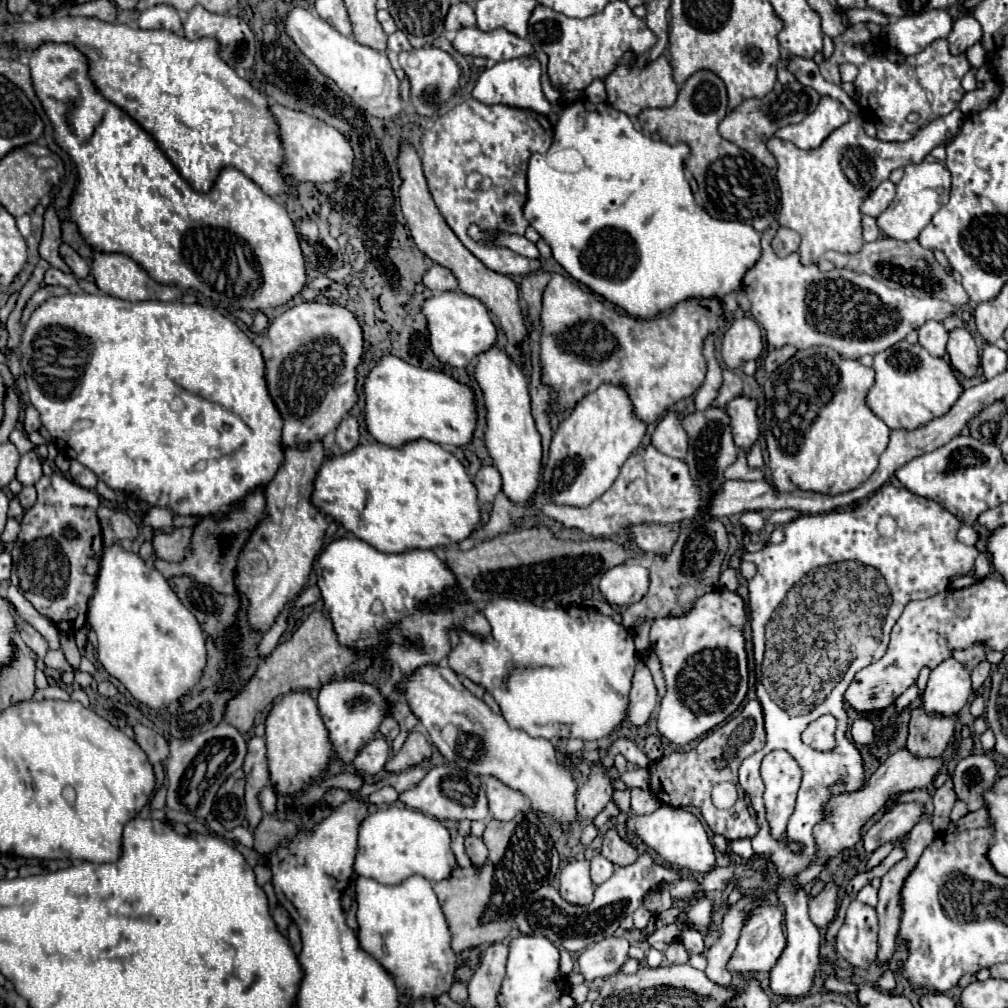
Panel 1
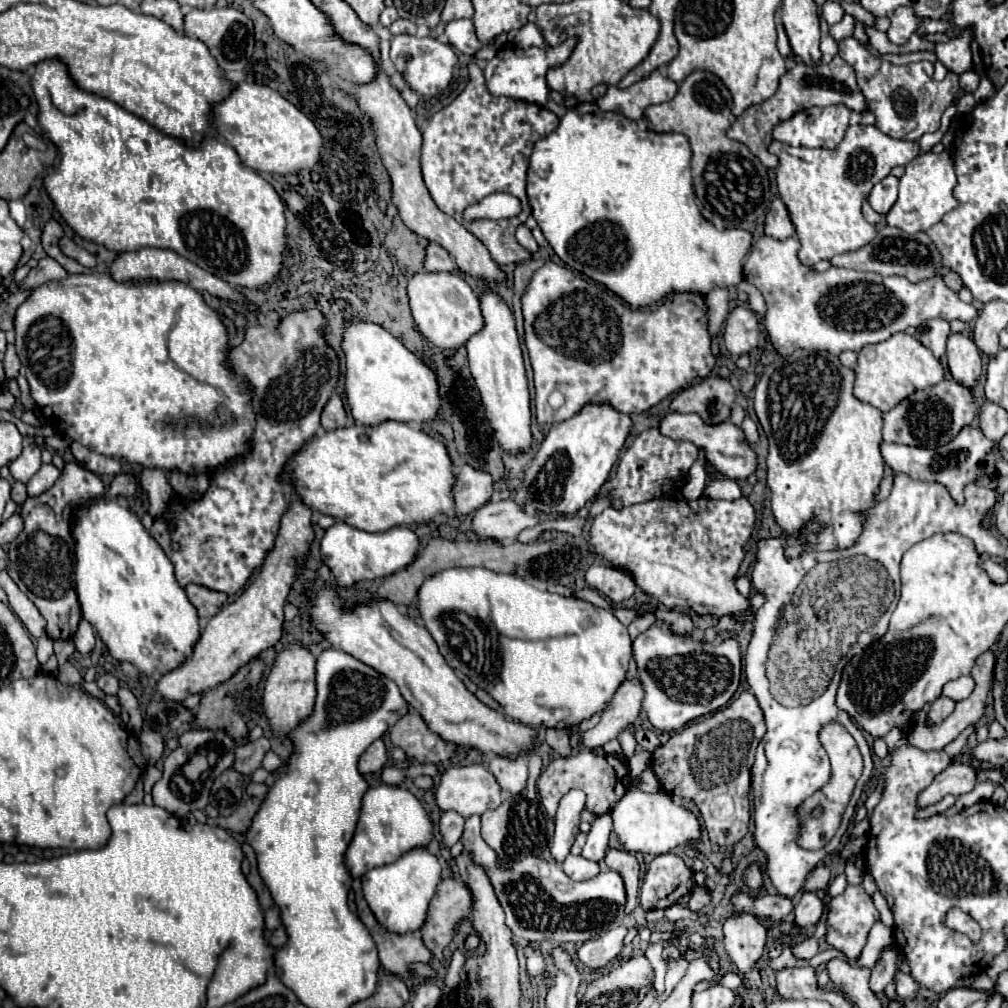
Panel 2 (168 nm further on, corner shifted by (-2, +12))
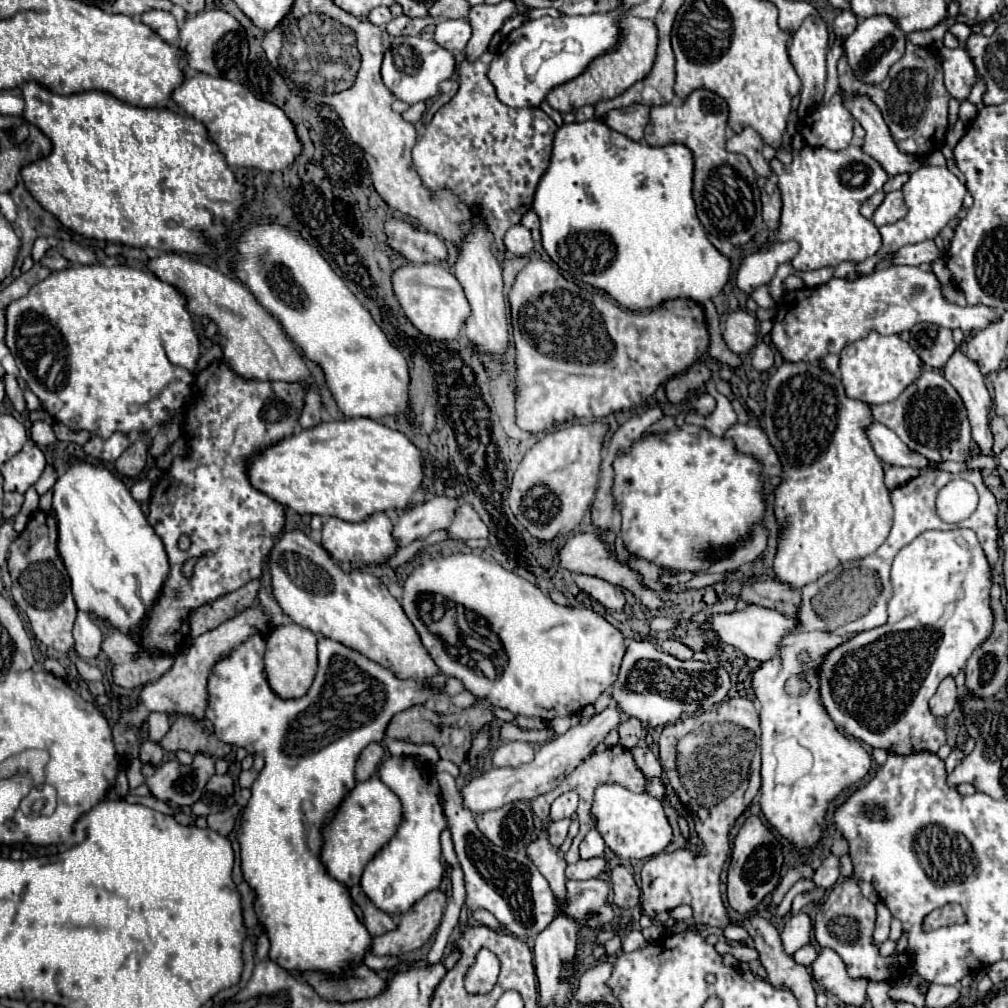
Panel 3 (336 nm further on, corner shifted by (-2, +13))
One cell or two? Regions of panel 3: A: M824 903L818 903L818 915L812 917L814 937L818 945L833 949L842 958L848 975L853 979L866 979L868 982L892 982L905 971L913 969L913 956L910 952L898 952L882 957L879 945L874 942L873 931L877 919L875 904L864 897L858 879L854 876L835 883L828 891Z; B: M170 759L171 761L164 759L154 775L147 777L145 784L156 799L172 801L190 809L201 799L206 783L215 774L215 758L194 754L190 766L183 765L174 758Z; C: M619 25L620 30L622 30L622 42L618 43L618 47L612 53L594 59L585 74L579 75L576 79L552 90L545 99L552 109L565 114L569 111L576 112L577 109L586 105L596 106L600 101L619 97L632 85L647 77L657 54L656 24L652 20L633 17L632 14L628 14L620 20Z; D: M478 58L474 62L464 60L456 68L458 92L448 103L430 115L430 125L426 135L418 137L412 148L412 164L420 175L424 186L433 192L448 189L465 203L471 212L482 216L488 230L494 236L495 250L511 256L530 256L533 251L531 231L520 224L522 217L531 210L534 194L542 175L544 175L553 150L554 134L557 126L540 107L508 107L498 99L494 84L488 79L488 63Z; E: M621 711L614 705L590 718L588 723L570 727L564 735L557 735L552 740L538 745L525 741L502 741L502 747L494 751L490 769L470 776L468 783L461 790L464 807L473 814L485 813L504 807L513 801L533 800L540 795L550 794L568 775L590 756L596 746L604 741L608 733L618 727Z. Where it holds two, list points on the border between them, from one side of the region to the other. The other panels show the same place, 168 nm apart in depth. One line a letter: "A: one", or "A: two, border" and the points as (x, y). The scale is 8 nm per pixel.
A: one
B: one
C: one
D: two, border (519, 224), (514, 224), (502, 236), (502, 245), (506, 252)
E: two, border (536, 746), (532, 760), (516, 766), (492, 766)

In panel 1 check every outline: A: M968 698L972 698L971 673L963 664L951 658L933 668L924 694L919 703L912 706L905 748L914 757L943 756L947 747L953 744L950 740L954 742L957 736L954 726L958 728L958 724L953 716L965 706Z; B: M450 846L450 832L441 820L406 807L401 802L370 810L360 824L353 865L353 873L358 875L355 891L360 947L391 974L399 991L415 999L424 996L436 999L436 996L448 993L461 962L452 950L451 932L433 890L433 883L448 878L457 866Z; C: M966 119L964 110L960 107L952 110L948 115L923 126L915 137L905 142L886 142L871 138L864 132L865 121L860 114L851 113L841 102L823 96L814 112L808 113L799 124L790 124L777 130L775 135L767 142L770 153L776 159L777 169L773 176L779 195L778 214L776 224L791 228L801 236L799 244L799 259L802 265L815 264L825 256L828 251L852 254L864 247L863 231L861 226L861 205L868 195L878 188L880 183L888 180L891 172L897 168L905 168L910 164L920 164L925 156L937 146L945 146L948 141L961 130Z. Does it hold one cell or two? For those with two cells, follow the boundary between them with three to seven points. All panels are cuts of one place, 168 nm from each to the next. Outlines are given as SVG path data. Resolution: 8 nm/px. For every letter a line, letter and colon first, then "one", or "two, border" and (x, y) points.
A: two, border (919, 703), (929, 713), (952, 717)
B: two, border (358, 877), (370, 876), (381, 883), (393, 884), (410, 875), (418, 874), (432, 883)
C: two, border (851, 115), (815, 149), (802, 149), (791, 141), (775, 135)

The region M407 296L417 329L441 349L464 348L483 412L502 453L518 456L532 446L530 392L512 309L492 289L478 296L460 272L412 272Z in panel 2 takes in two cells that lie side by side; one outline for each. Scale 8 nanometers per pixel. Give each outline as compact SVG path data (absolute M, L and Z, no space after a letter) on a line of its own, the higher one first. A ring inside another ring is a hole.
M412 272L408 279L407 296L417 329L426 340L441 349L464 348L468 340L484 328L479 296L460 272Z
M486 289L479 300L484 328L474 334L464 347L469 360L469 372L478 387L484 415L490 423L499 448L502 453L518 456L528 452L532 446L532 410L515 318L512 309L492 289Z

